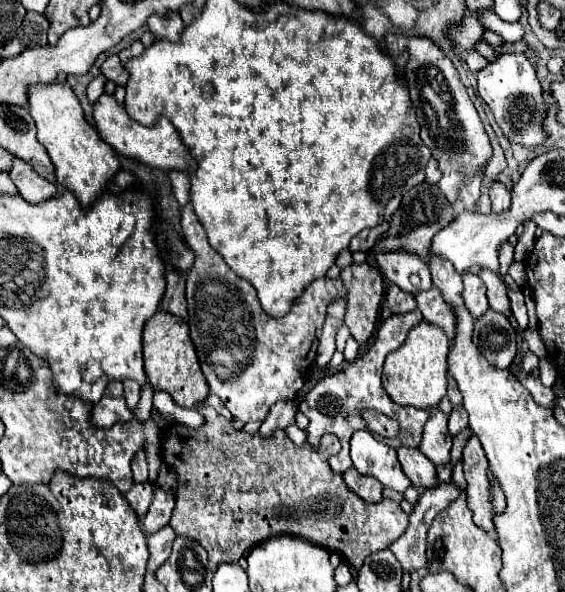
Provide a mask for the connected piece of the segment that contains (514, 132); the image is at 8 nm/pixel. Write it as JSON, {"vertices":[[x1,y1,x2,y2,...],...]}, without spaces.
{"vertices":[[501,55,495,61,491,61,485,69,477,75,479,83,479,97,487,103,491,109,497,125,501,127,503,135,511,143,519,143,525,147,537,147,547,141,547,131,543,129,543,119,547,115,547,103,543,99,543,89,537,79,537,71,533,63,525,55]]}

